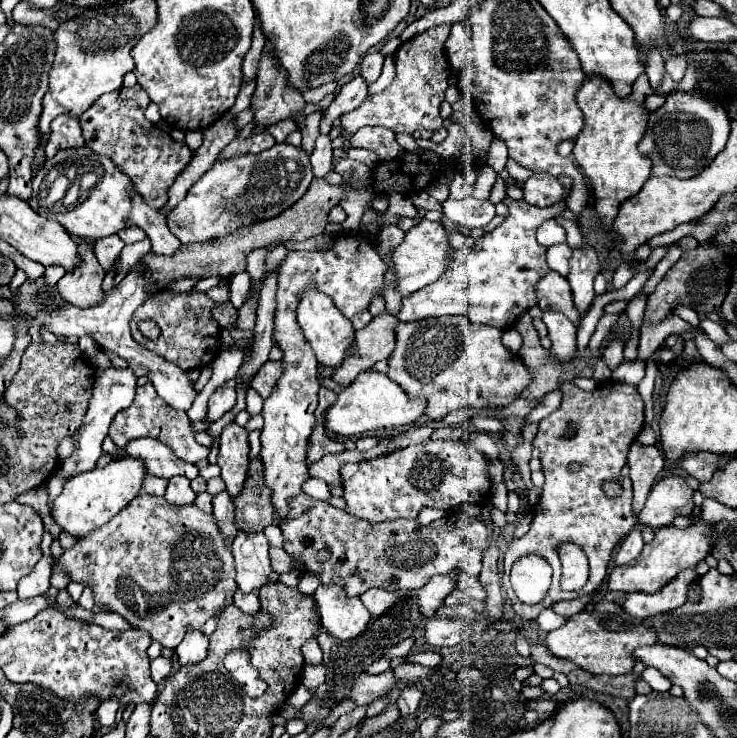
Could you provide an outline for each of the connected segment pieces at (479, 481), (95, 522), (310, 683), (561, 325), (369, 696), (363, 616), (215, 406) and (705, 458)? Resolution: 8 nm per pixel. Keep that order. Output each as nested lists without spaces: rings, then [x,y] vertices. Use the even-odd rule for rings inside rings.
[[[459,439],[455,441],[423,441],[417,445],[409,445],[401,451],[389,453],[381,459],[371,461],[359,461],[359,463],[347,463],[341,467],[341,485],[343,485],[343,499],[347,503],[345,511],[369,521],[387,521],[387,519],[417,519],[419,511],[423,507],[435,507],[435,509],[453,509],[463,503],[485,503],[487,493],[491,489],[491,479],[487,473],[487,459],[481,451],[471,447],[469,443],[463,443]]]
[[[121,457],[111,461],[103,469],[93,469],[69,479],[63,487],[63,493],[53,503],[53,519],[61,525],[63,531],[71,533],[73,537],[85,537],[97,527],[105,525],[111,517],[115,517],[129,501],[133,501],[141,487],[143,479],[147,477],[147,469],[141,459],[135,457]]]
[[[319,663],[315,667],[305,667],[301,681],[309,687],[309,689],[317,689],[317,685],[321,685],[325,681],[325,665]]]
[[[557,311],[543,313],[543,321],[549,329],[551,353],[561,363],[573,361],[575,351],[577,351],[577,329],[575,329],[575,325],[563,313],[557,313]]]
[[[387,669],[381,675],[361,675],[357,679],[357,683],[353,685],[353,689],[349,691],[347,699],[351,699],[355,705],[367,705],[369,701],[373,701],[373,697],[381,695],[383,691],[387,691],[393,683],[393,671]]]
[[[321,585],[315,591],[315,601],[321,609],[321,625],[337,639],[349,641],[365,633],[367,625],[371,623],[371,615],[367,613],[365,605],[361,603],[359,597],[347,597],[339,585]]]
[[[235,379],[223,383],[221,387],[215,389],[215,393],[209,399],[209,413],[207,413],[207,421],[215,421],[219,419],[223,413],[227,413],[233,405],[235,405]]]
[[[695,453],[695,455],[687,455],[681,461],[681,467],[691,477],[695,477],[701,483],[705,483],[721,467],[721,459],[719,459],[719,455],[713,455],[713,453]]]

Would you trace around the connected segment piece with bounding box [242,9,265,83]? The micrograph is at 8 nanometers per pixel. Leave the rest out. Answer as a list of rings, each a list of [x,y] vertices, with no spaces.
[[[255,9],[254,13],[255,24],[252,34],[252,44],[247,55],[244,57],[242,65],[243,83],[256,78],[259,67],[259,61],[261,59],[262,50],[265,45],[265,36],[261,29],[260,21]]]

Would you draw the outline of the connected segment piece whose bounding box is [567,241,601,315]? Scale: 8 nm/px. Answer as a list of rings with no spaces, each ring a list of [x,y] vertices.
[[[587,241],[583,245],[583,249],[573,249],[573,261],[569,261],[569,267],[571,267],[571,271],[569,271],[567,279],[573,289],[573,301],[575,301],[575,307],[579,309],[579,313],[585,315],[591,301],[595,299],[593,279],[601,271],[595,249]]]

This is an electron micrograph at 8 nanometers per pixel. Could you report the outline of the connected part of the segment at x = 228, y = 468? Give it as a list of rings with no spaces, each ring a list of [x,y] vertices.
[[[229,423],[219,439],[219,457],[217,465],[221,467],[221,477],[227,485],[227,493],[237,497],[241,485],[245,485],[249,469],[249,443],[247,431],[235,423]]]

